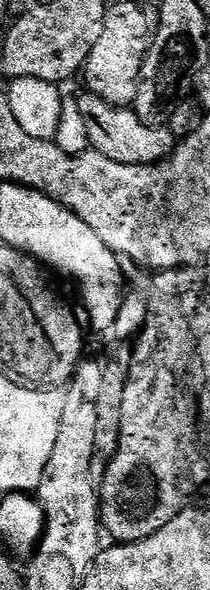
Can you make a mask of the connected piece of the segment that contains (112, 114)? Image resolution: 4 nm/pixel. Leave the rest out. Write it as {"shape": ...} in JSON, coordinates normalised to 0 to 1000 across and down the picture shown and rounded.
{"shape":[[[424,156],[390,159],[371,169],[371,183],[390,193],[381,205],[405,214],[410,241],[443,259],[476,261],[562,278],[710,281],[767,275],[810,256],[824,256],[838,231],[814,225],[805,215],[724,217],[624,185],[529,181],[505,171],[476,169]]]}

